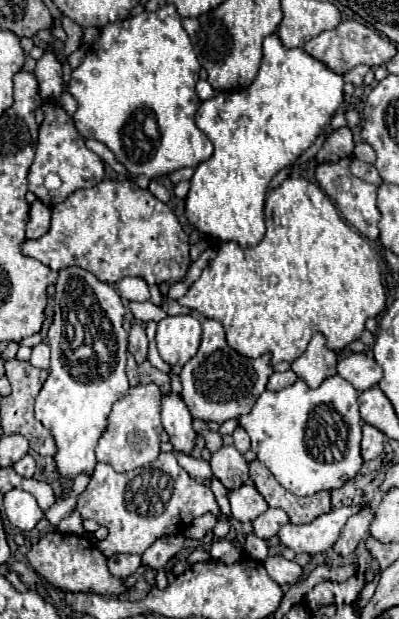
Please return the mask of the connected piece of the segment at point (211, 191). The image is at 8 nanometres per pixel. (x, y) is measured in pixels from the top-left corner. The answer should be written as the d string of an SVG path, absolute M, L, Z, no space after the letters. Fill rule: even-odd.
M278 34L264 38L264 44L266 48L260 72L248 88L238 92L216 92L210 100L200 104L196 112L196 126L214 144L214 154L196 168L186 196L186 216L200 232L220 242L234 240L240 246L254 246L264 238L264 200L272 176L290 166L310 144L314 144L322 128L342 104L344 80L340 74L332 72L326 64L312 58L302 48L286 48Z

